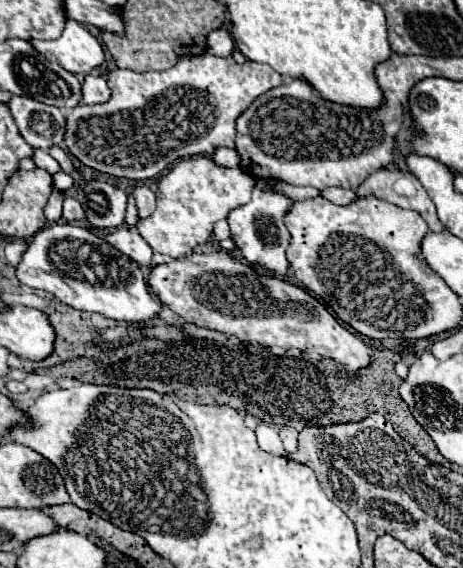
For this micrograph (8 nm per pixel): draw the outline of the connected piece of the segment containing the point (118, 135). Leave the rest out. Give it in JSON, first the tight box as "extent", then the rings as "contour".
{"extent":[65,52,283,180],"contour":[[[203,52],[201,56],[183,56],[173,68],[163,72],[133,72],[115,68],[109,72],[109,88],[113,94],[107,104],[79,104],[67,114],[65,144],[75,158],[99,172],[131,180],[155,178],[179,158],[213,154],[221,146],[233,146],[235,118],[239,116],[239,112],[243,112],[259,94],[279,84],[283,84],[281,74],[277,74],[267,64],[259,64],[253,60],[235,64],[231,56],[219,58],[209,52]]]}

